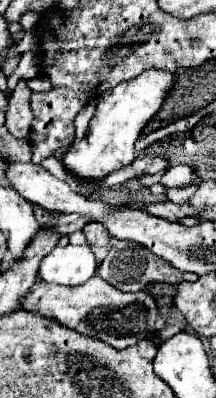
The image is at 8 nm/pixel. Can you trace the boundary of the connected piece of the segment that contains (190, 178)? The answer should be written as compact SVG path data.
M178 164L178 166L170 166L164 170L162 178L160 178L160 184L164 188L186 188L186 186L192 186L196 184L200 178L196 174L196 170L188 164Z

